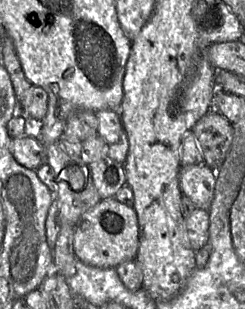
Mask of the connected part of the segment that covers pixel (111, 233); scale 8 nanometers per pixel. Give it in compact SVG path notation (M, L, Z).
M115 198L101 200L98 204L86 211L74 226L73 248L75 256L84 264L97 268L116 268L121 263L134 260L139 247L139 226L135 210Z

